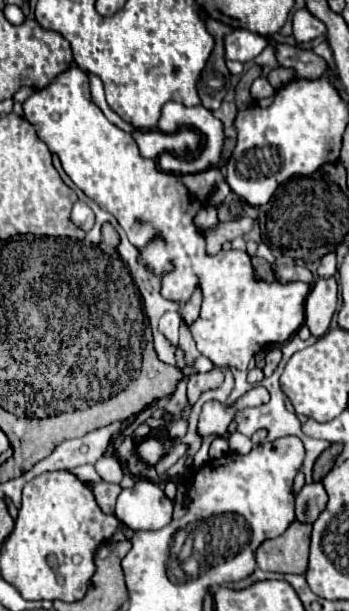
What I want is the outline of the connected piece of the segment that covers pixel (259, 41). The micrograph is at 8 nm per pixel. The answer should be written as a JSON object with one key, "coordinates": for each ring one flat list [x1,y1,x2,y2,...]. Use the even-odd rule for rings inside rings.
{"coordinates":[[234,29,232,33,226,35,224,43,226,43,226,59,240,63,252,61,268,45,268,41,262,35,246,29]]}

